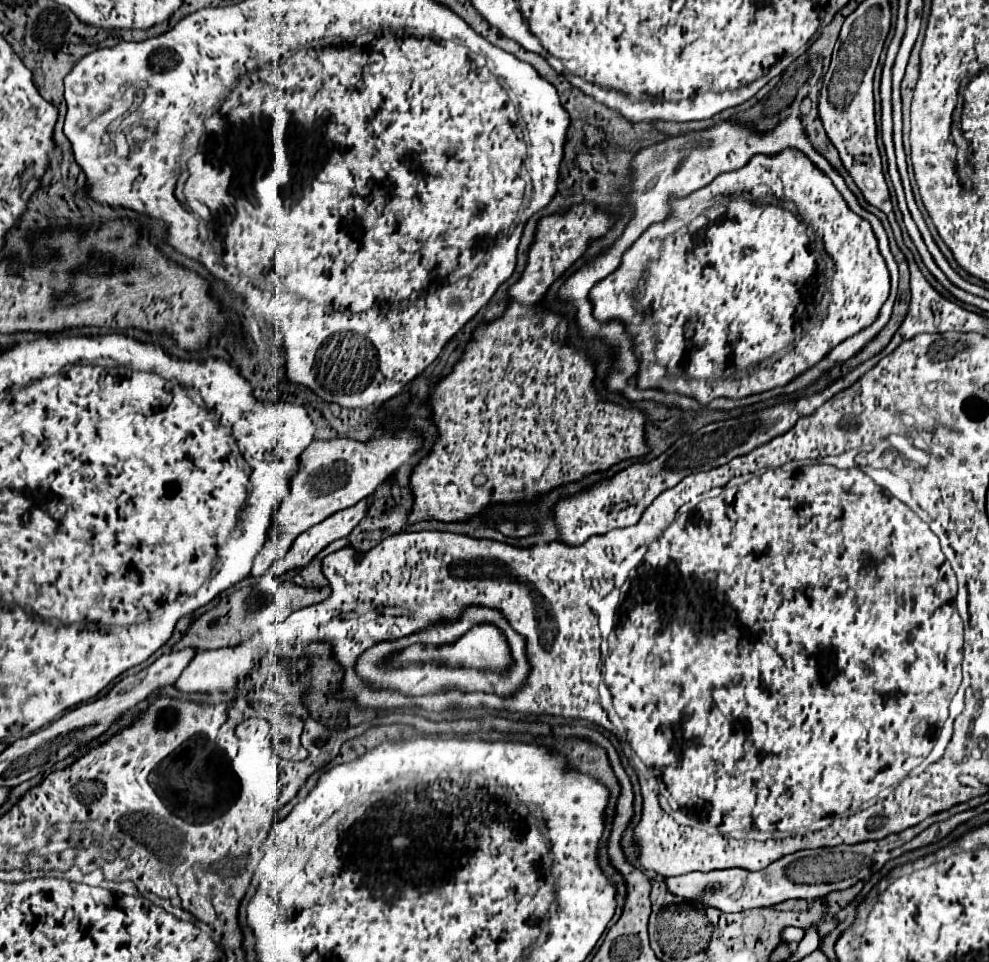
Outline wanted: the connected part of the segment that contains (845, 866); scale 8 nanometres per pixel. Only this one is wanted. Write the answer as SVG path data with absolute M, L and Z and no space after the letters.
M920 822L898 834L890 834L882 840L870 840L856 846L798 850L756 872L744 868L726 868L726 870L710 870L710 872L690 872L684 876L666 878L664 882L674 896L686 900L698 900L704 906L718 908L720 912L742 912L758 906L772 906L788 898L804 898L804 900L820 898L832 890L842 890L858 880L866 880L874 870L878 870L884 864L884 860L888 860L884 852L902 846L904 842L920 834L924 828L926 824Z

